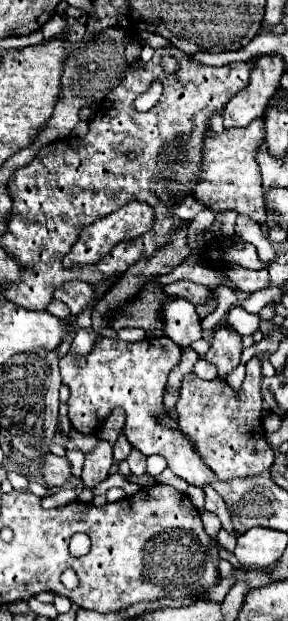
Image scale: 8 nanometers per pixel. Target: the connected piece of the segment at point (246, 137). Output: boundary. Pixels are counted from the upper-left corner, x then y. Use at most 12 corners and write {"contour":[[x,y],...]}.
{"contour":[[264,118],[204,136],[190,194],[264,224]]}

